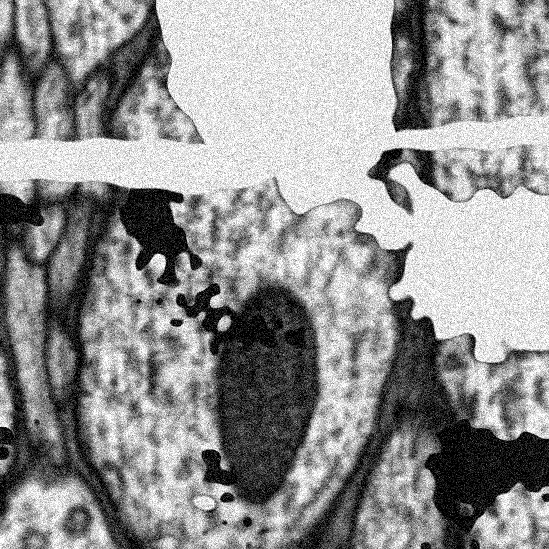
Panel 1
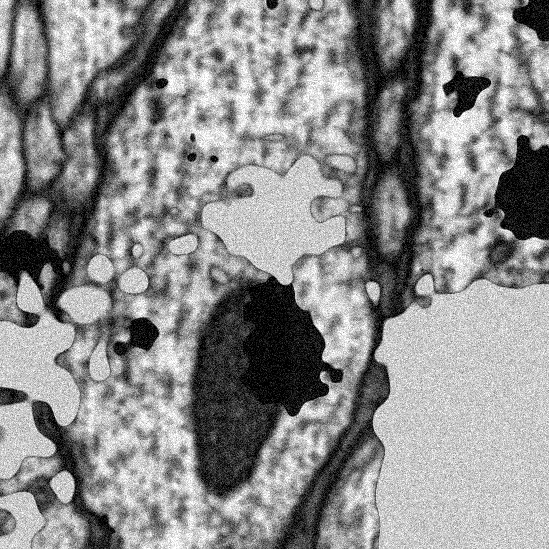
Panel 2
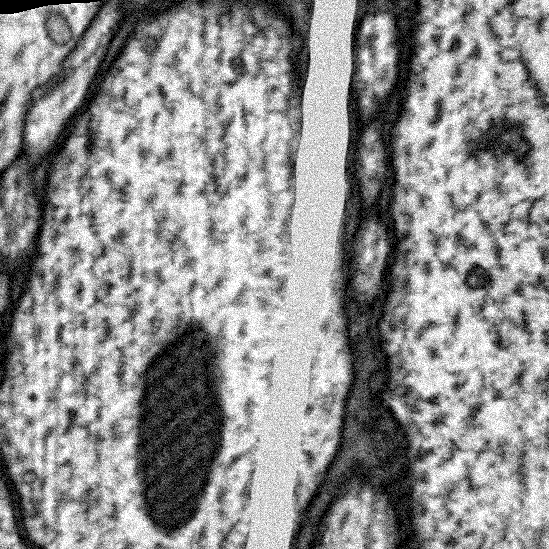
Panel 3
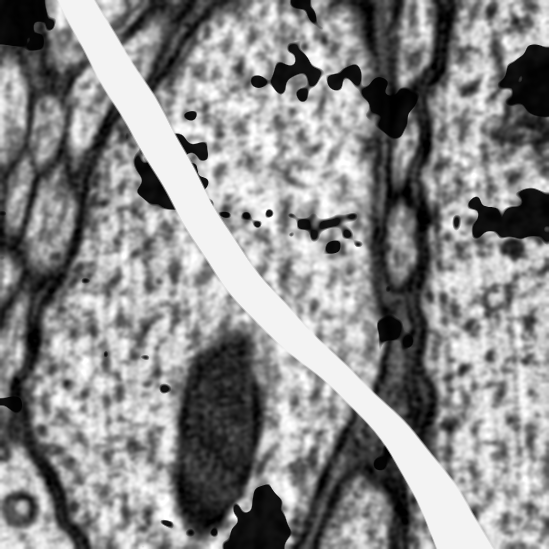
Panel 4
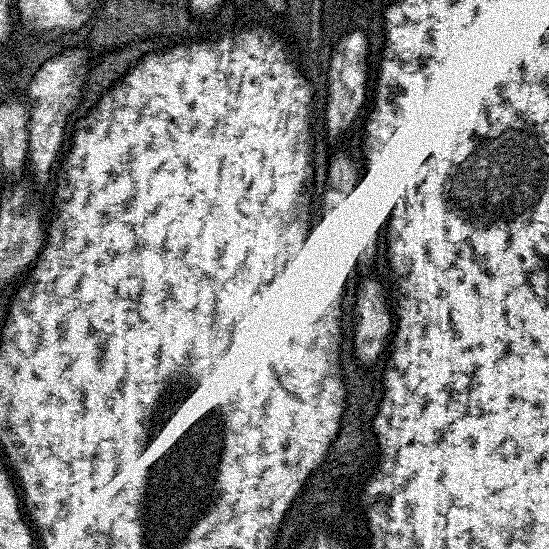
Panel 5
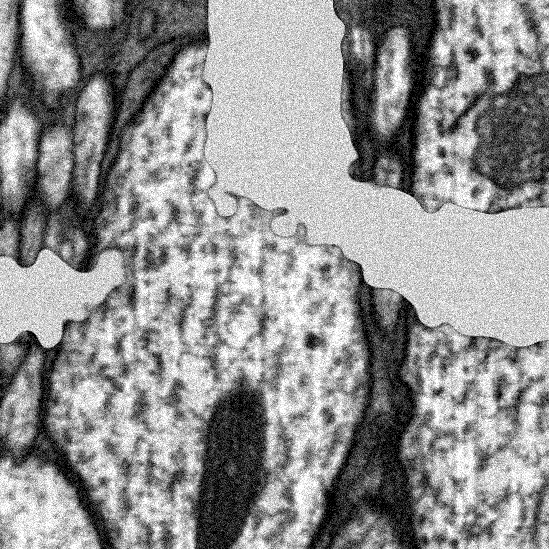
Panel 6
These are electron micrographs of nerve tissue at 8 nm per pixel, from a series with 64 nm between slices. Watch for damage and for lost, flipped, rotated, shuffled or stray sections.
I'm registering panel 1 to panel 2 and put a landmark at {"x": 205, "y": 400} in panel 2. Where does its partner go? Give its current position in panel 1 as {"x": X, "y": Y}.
{"x": 234, "y": 425}

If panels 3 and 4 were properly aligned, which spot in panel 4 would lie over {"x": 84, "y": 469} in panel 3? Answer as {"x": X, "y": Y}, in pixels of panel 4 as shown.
{"x": 120, "y": 454}

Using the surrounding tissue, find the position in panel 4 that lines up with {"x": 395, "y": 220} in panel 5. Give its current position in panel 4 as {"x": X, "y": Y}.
{"x": 430, "y": 165}

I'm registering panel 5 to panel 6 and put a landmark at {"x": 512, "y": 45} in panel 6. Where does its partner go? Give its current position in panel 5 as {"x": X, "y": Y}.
{"x": 501, "y": 102}

